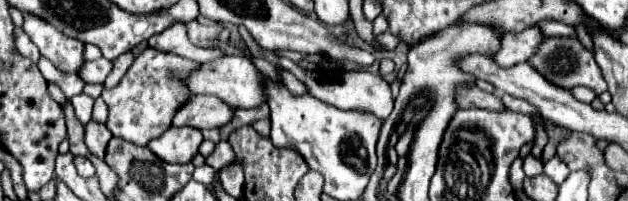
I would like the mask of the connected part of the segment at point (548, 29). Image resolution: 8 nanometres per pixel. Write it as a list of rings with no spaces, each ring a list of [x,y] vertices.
[[[541,20],[537,24],[545,36],[575,36],[573,26],[565,24],[565,22],[557,22],[557,20]]]

